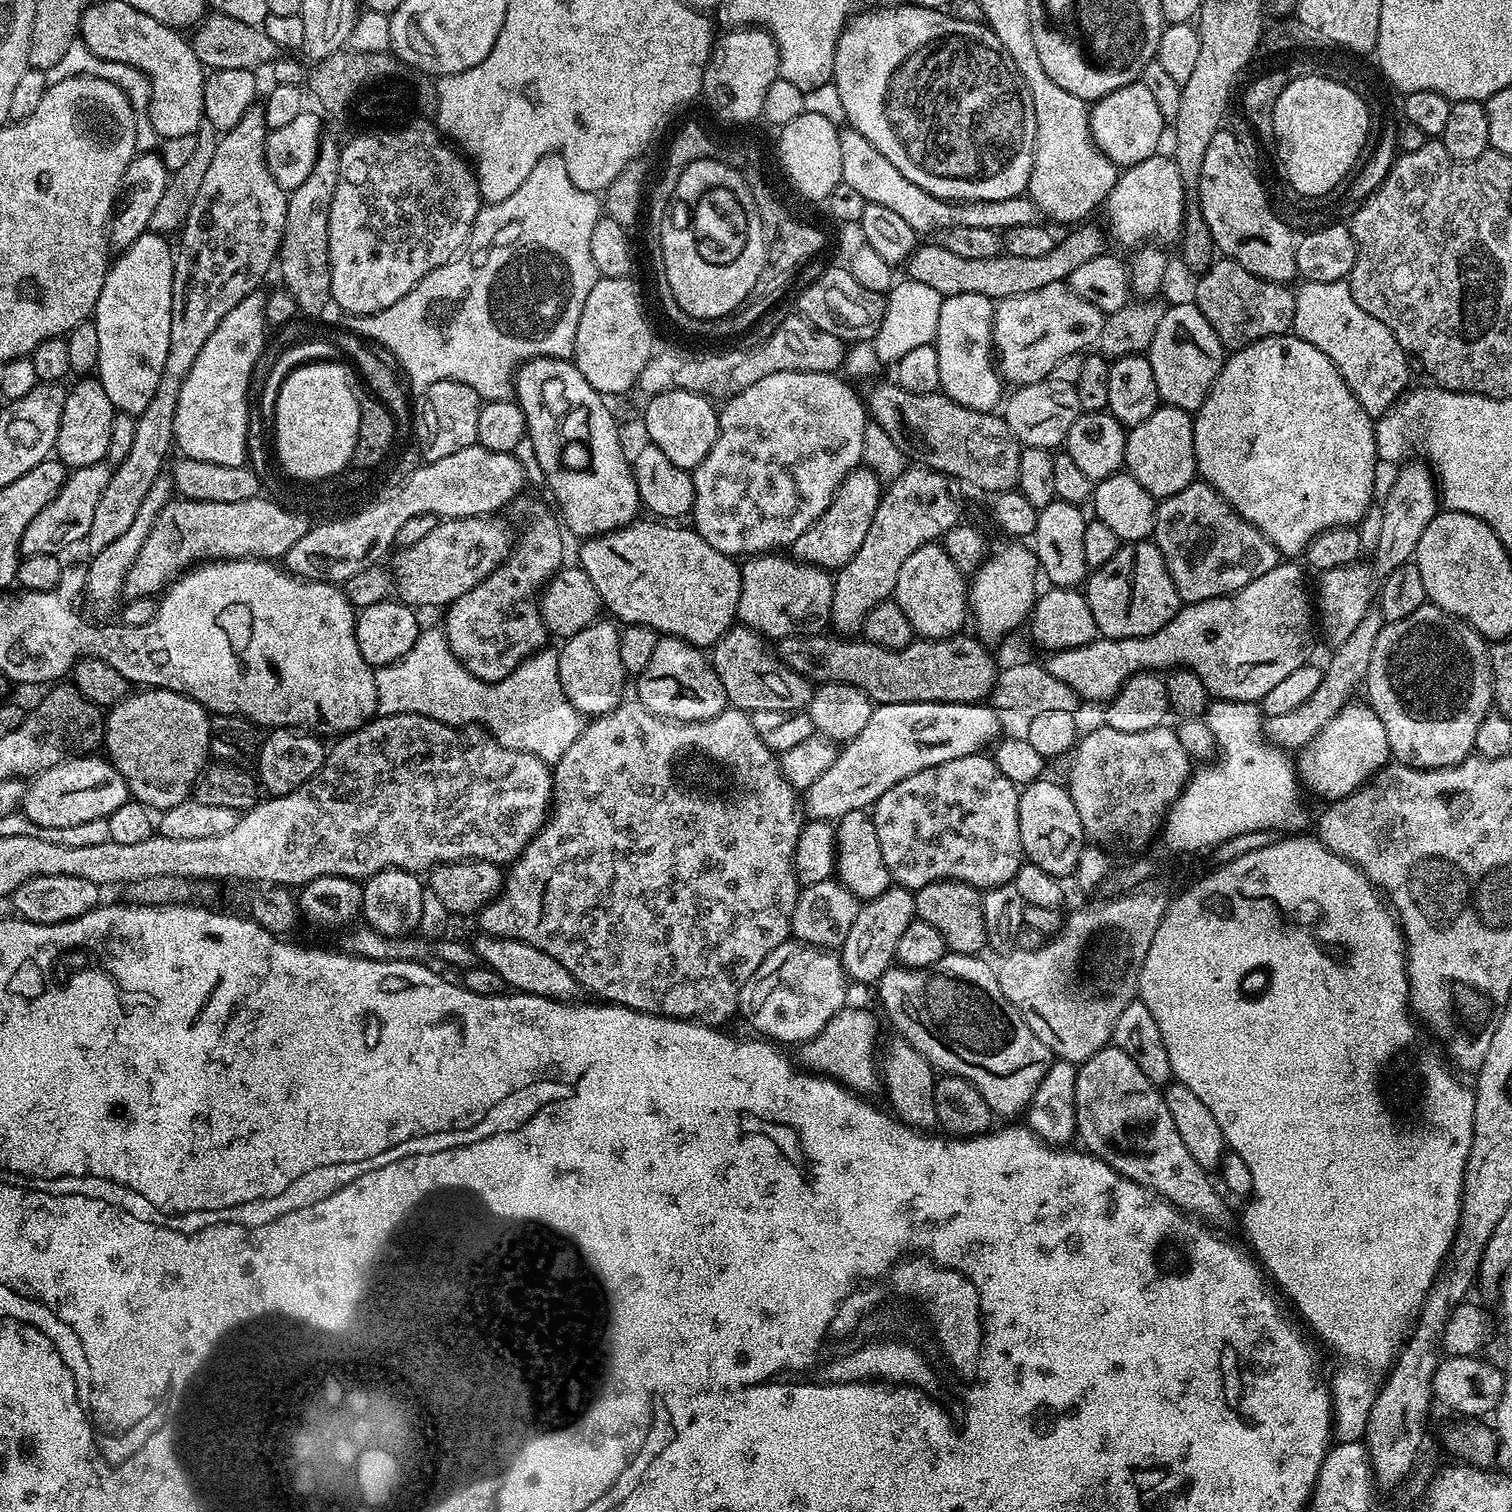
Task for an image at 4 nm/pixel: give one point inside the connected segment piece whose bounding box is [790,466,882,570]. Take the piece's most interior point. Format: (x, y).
(833, 541)

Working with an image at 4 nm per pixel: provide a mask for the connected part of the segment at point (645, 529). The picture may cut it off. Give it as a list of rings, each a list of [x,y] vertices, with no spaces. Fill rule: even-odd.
[[[637,518],[624,528],[585,539],[581,543],[584,545],[580,548],[579,567],[583,568],[590,582],[594,582],[601,605],[607,611],[609,608],[621,625],[645,624],[661,637],[676,636],[698,649],[711,649],[737,623],[738,594],[742,594],[740,564],[733,557],[714,550],[714,546],[691,527],[675,528],[672,522],[644,519]]]

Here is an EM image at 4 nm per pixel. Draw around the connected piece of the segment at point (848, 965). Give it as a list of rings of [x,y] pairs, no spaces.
[[[890,886],[878,898],[861,903],[858,918],[854,918],[854,926],[850,926],[850,934],[846,934],[846,942],[838,950],[840,964],[849,981],[872,985],[879,982],[882,974],[893,967],[898,938],[902,938],[915,914],[915,895],[899,886]]]

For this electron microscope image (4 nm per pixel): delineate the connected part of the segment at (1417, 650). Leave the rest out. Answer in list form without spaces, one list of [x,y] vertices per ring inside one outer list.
[[[1425,602],[1414,610],[1407,618],[1402,618],[1393,624],[1385,623],[1383,630],[1378,634],[1378,642],[1374,642],[1374,654],[1370,654],[1370,670],[1366,677],[1366,689],[1368,688],[1367,703],[1382,718],[1382,726],[1386,726],[1386,738],[1388,739],[1388,751],[1393,761],[1405,764],[1411,768],[1452,768],[1460,764],[1467,756],[1473,755],[1476,743],[1474,737],[1478,734],[1478,726],[1482,726],[1482,718],[1486,718],[1493,711],[1492,702],[1492,663],[1488,657],[1490,648],[1480,633],[1475,632],[1465,620],[1457,620],[1448,612],[1443,612],[1439,606],[1431,602]]]

